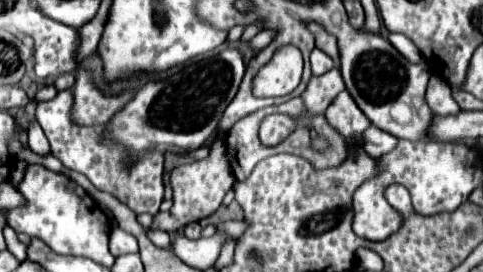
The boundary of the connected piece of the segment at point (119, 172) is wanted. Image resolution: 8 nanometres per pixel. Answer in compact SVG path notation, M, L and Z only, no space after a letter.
M71 90L57 92L57 96L49 102L39 102L37 104L37 122L41 124L49 144L51 152L55 158L63 162L65 168L81 172L89 178L89 182L97 190L105 190L113 194L117 200L127 204L135 214L151 212L149 206L161 200L163 196L163 154L161 152L149 152L143 156L143 160L131 168L121 166L121 148L109 148L99 144L99 136L103 132L103 126L79 126L71 120L71 104L73 104L73 94Z

